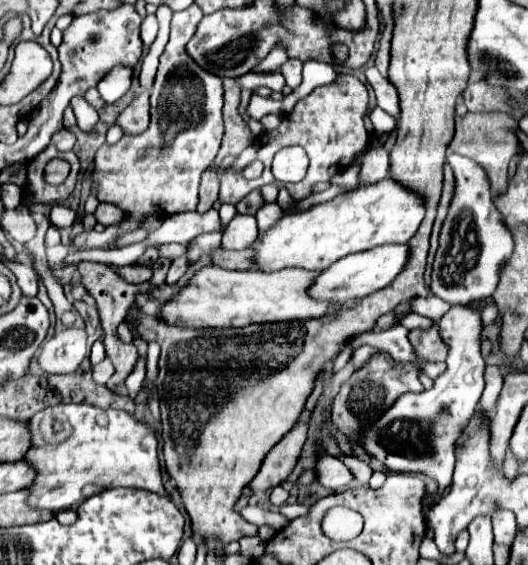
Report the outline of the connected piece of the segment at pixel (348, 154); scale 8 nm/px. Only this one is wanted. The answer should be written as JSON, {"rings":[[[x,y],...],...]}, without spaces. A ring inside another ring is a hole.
{"rings":[[[340,73],[332,83],[316,87],[308,97],[298,101],[296,107],[286,117],[282,117],[282,123],[274,131],[268,131],[268,137],[258,139],[258,149],[250,147],[248,153],[244,151],[240,161],[236,159],[230,169],[220,173],[220,195],[218,195],[220,203],[234,205],[252,189],[258,189],[266,183],[276,183],[270,171],[270,161],[282,147],[288,147],[288,145],[304,147],[310,157],[310,167],[308,167],[306,177],[300,183],[286,183],[284,187],[290,191],[294,199],[310,197],[314,183],[330,181],[332,175],[338,173],[338,167],[348,167],[354,161],[354,157],[366,149],[370,137],[368,137],[368,131],[364,129],[363,117],[367,113],[368,103],[369,95],[366,85],[358,77],[348,75],[348,73]],[[248,155],[250,159],[246,159]],[[252,159],[260,159],[264,163],[264,173],[260,179],[246,181],[238,175],[238,171],[246,167]]]}

